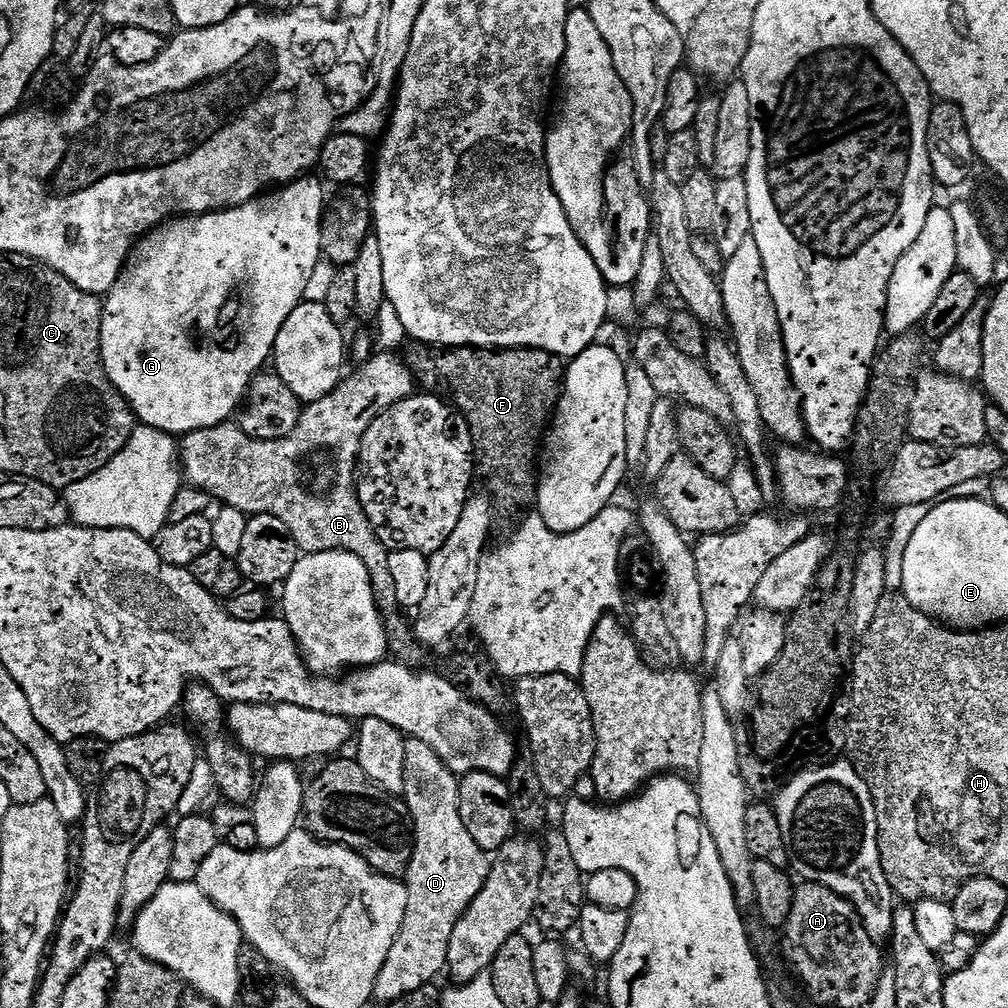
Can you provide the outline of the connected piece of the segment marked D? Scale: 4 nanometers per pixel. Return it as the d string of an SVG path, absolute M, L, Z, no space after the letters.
M405 739L406 746L406 778L402 799L408 805L412 815L414 843L412 845L412 861L406 873L408 901L406 914L402 918L402 926L398 930L398 938L394 938L394 946L390 946L388 960L382 966L376 983L375 999L391 1002L402 998L402 994L410 994L410 990L418 990L424 984L433 983L436 975L448 963L448 947L450 934L454 934L454 926L462 918L462 914L478 898L482 886L488 881L490 856L481 850L478 842L470 838L470 830L462 822L460 813L460 782L458 777L434 754L426 742Z

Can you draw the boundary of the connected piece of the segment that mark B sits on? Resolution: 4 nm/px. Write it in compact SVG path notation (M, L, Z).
M392 350L377 351L356 368L357 372L349 371L341 379L340 385L330 390L330 394L326 394L326 398L318 398L313 404L304 404L298 418L298 426L294 426L294 430L286 438L255 440L240 429L239 423L229 422L183 433L178 444L178 459L183 479L191 487L201 488L208 493L213 501L242 510L249 516L270 514L274 518L282 518L290 534L294 534L294 542L298 542L301 553L349 552L362 558L370 574L376 604L384 614L391 655L404 662L413 662L412 660L419 658L421 649L414 639L413 625L409 621L407 624L399 616L401 606L398 594L394 590L394 577L390 575L389 549L385 548L374 534L356 493L356 465L366 430L374 422L374 418L390 410L390 406L413 395L418 388L418 381L412 369L408 367L407 359L403 355L396 355L400 354Z

